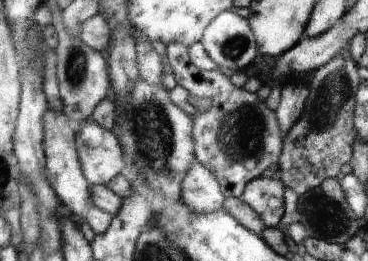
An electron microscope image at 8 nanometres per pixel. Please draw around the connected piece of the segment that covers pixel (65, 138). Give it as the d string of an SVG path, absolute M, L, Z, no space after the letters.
M48 108L48 112L44 116L44 153L47 155L47 179L52 185L53 190L56 191L57 198L60 199L61 204L66 207L72 214L83 218L91 230L96 235L103 234L111 228L111 222L113 216L105 211L102 211L100 207L92 201L91 183L85 178L83 167L79 162L79 147L76 145L76 129L69 120L67 120L67 114L63 114L61 111L55 111Z

